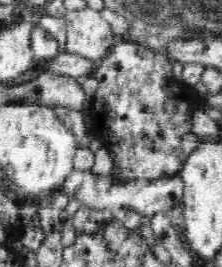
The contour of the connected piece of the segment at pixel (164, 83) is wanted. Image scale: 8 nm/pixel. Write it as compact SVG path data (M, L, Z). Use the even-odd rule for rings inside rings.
M119 39L91 74L99 85L92 99L90 113L93 122L97 123L99 134L102 134L101 142L115 154L115 168L111 174L123 174L135 179L159 179L174 177L182 168L185 157L182 152L182 135L190 132L187 112L200 99L192 86L175 80L172 63L163 51L152 51L144 45Z

